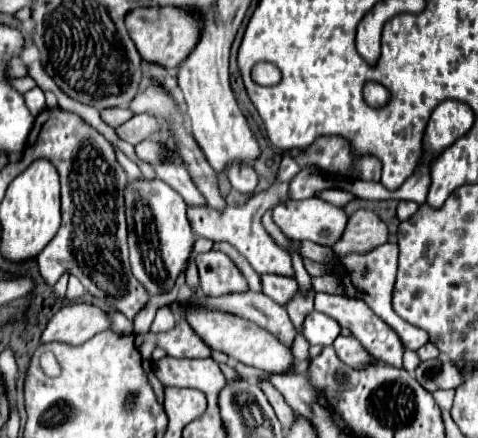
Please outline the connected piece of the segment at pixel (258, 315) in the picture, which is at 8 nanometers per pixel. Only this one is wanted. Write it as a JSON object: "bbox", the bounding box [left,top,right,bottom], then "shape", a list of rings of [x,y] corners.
{"bbox":[197,290,297,348],"shape":[[[247,290],[247,292],[223,294],[217,298],[199,294],[197,302],[205,304],[209,308],[217,308],[217,310],[229,310],[231,314],[237,314],[241,318],[247,318],[247,320],[259,324],[261,328],[269,330],[277,340],[281,340],[287,348],[293,346],[293,340],[297,336],[297,330],[285,312],[285,306],[273,302],[263,292]]]}

